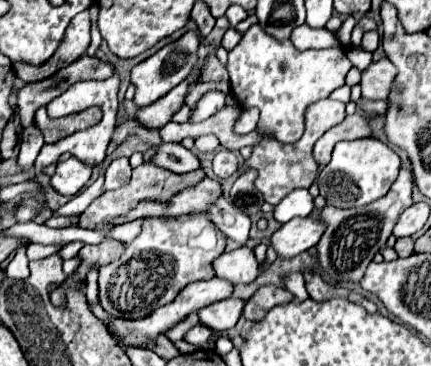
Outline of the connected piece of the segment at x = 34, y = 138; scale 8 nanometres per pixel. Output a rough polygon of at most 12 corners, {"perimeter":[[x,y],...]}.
{"perimeter":[[35,124],[23,129],[17,163],[23,171],[33,167],[44,143]]}

